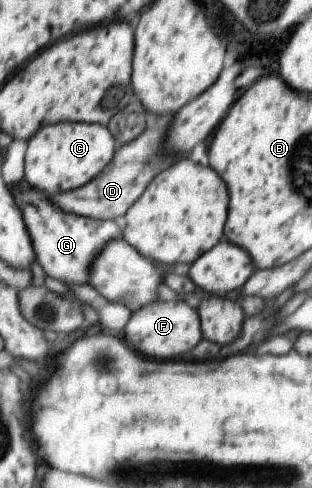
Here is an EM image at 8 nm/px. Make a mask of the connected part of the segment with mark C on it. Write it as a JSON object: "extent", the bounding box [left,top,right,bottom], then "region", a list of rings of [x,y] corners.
{"extent":[22,123,115,195],"region":[[[55,123],[53,127],[45,127],[45,131],[37,131],[37,139],[27,141],[22,179],[47,195],[73,190],[95,177],[113,159],[115,149],[115,139],[106,126]]]}

